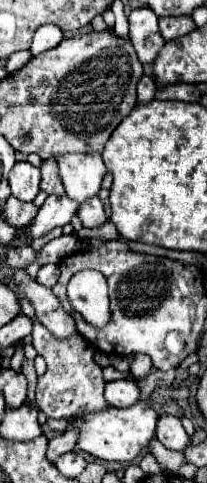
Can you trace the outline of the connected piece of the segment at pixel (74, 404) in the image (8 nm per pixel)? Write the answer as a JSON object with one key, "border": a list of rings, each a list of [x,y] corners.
{"border":[[[31,303],[23,305],[23,313],[33,319],[33,333],[31,333],[33,347],[47,363],[47,373],[39,377],[37,383],[35,405],[39,407],[39,411],[43,411],[51,419],[73,419],[83,413],[97,413],[111,407],[101,393],[103,377],[101,377],[101,367],[93,361],[95,347],[79,333],[75,333],[69,339],[57,339],[51,331],[47,331],[39,323]]]}

